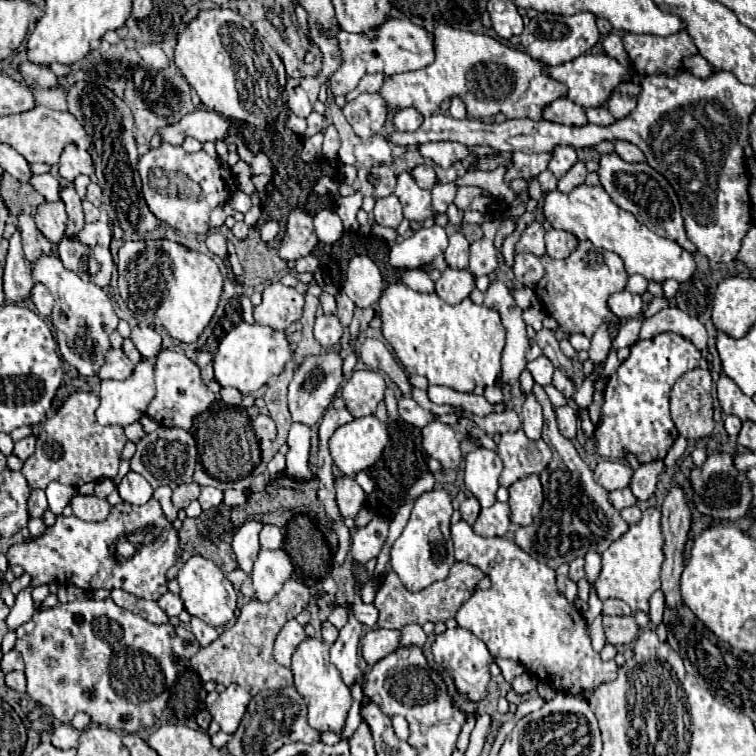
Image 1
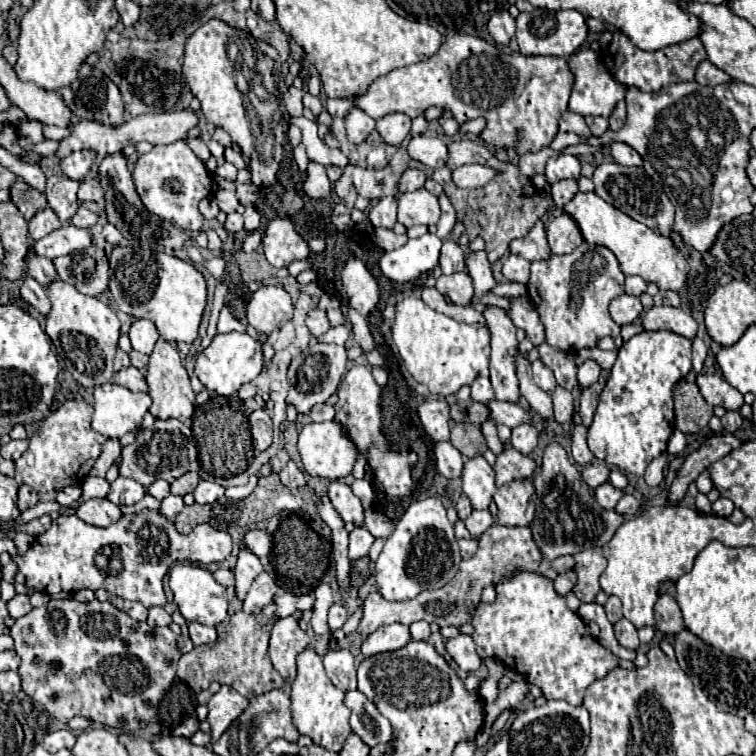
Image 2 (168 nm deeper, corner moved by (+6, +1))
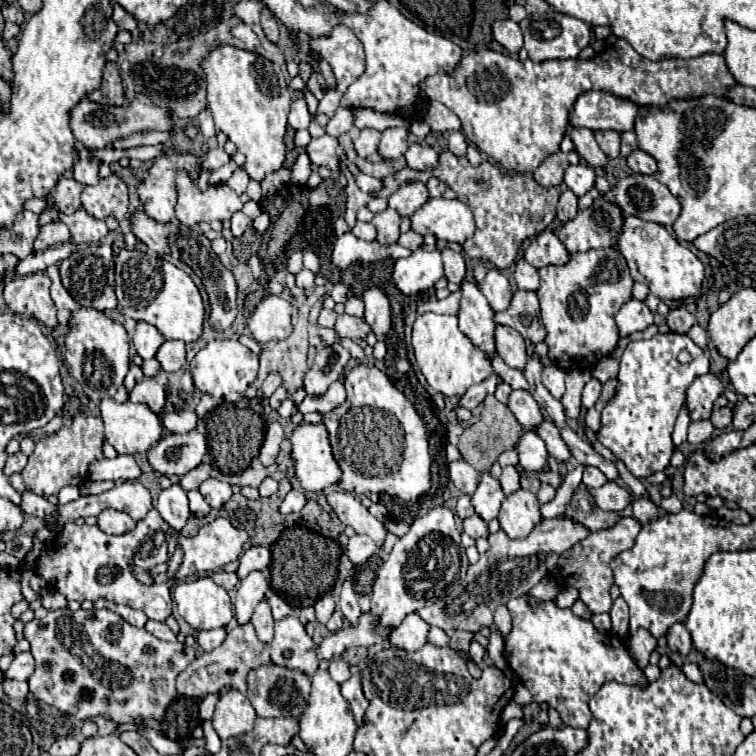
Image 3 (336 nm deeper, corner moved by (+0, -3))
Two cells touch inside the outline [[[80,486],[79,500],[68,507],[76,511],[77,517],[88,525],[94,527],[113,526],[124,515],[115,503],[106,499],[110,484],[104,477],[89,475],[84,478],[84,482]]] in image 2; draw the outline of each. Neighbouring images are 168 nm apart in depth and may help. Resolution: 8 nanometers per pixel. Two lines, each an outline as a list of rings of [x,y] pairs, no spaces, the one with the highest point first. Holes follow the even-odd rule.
[[[89,475],[84,478],[84,482],[82,482],[80,486],[81,495],[79,500],[68,505],[69,509],[72,509],[73,511],[76,511],[81,504],[90,499],[106,498],[110,484],[104,477],[94,477],[94,475]]]
[[[93,498],[81,504],[76,510],[79,519],[94,527],[113,526],[121,516],[121,509],[106,498]]]

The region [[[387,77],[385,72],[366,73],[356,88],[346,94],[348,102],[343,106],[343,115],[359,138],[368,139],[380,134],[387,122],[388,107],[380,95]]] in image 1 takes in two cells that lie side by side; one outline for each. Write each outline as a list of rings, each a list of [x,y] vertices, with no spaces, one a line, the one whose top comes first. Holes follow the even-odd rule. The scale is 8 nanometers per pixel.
[[[377,72],[376,74],[366,73],[366,75],[361,77],[361,81],[357,84],[356,88],[346,94],[346,100],[354,100],[354,98],[363,95],[363,93],[380,92],[387,77],[389,76],[385,72]]]
[[[380,92],[363,93],[348,101],[342,111],[355,134],[362,139],[380,134],[389,116],[387,104]]]

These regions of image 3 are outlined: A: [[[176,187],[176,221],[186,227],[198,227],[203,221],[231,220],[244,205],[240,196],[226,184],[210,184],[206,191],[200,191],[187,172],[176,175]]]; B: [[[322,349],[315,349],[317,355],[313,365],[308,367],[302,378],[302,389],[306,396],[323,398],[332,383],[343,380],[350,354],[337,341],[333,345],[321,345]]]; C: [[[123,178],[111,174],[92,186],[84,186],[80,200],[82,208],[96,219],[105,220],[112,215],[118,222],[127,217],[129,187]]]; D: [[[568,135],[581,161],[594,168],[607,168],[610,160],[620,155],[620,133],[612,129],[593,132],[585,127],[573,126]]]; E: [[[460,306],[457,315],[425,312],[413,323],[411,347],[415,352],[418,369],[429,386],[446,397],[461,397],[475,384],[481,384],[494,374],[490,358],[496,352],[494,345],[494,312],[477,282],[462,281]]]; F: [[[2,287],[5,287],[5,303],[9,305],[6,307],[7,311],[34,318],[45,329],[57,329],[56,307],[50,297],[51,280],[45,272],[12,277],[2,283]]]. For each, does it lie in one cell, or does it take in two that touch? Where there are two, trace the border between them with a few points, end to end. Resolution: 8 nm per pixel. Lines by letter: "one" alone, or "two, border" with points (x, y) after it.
A: one
B: one
C: one
D: two, border (594, 132), (593, 135), (598, 147), (610, 159)
E: two, border (456, 315), (457, 325), (489, 358)
F: one

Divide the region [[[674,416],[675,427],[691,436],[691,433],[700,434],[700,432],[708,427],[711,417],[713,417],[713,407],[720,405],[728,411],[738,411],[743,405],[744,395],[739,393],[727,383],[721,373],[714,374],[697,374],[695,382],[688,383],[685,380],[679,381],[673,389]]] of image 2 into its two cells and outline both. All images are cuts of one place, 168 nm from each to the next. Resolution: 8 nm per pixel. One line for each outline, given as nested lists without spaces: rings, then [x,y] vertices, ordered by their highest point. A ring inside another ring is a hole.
[[[721,373],[697,374],[694,383],[697,384],[700,395],[712,407],[720,405],[728,411],[738,411],[743,405],[744,395],[731,387]]]
[[[679,381],[673,389],[675,427],[691,436],[700,434],[713,417],[713,407],[700,395],[697,384]]]

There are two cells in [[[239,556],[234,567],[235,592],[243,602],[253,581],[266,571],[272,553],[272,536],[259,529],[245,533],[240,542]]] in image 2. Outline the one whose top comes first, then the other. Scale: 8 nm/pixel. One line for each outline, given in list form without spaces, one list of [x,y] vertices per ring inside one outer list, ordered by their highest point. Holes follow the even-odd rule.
[[[259,529],[250,530],[245,533],[240,543],[245,551],[253,553],[263,563],[269,563],[272,553],[272,536],[270,534]]]
[[[240,546],[239,556],[234,567],[235,592],[239,602],[243,602],[253,581],[260,573],[266,571],[267,565],[253,553],[248,553]]]

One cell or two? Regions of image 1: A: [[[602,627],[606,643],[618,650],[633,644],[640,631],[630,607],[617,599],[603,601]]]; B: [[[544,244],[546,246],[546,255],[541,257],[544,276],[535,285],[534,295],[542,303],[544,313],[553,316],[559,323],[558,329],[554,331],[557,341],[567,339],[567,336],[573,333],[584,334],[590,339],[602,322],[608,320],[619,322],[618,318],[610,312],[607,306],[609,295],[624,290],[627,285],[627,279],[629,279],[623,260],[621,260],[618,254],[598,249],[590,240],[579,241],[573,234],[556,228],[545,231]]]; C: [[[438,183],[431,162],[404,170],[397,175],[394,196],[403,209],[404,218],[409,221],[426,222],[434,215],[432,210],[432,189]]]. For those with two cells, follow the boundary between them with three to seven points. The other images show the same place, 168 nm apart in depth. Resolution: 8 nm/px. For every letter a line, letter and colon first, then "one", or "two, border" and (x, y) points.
A: two, border (632, 614), (617, 615), (602, 615)
B: two, border (579, 241), (572, 252), (564, 258), (545, 255)
C: two, border (411, 170), (410, 173), (414, 181), (420, 187), (431, 191)

